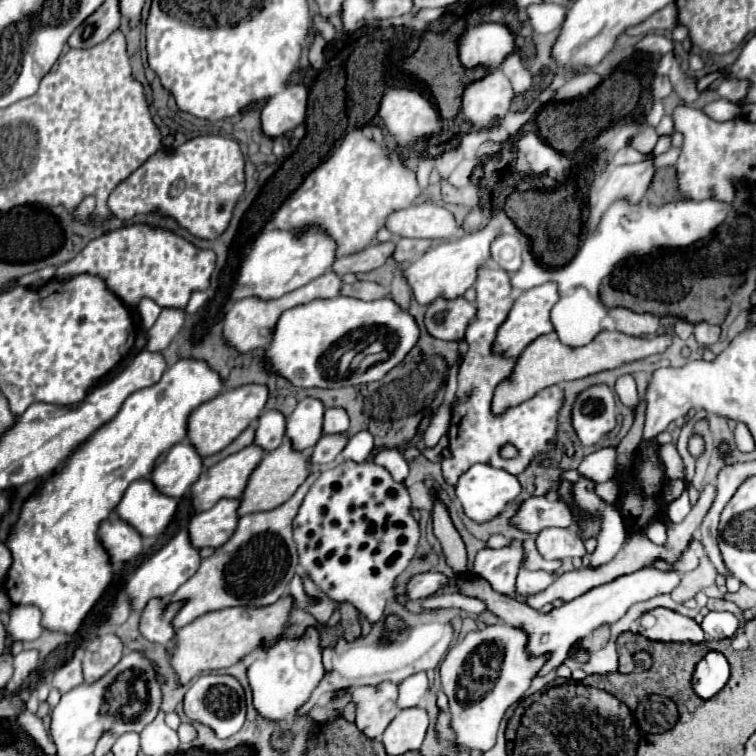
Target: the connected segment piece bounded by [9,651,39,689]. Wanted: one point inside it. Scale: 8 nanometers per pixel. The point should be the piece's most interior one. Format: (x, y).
(26, 661)

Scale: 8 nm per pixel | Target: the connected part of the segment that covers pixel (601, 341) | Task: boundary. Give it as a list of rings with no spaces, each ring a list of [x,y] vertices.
[[[669,329],[661,335],[653,335],[653,337],[629,337],[619,331],[601,331],[589,345],[567,347],[557,339],[557,335],[553,331],[547,335],[541,335],[525,347],[521,357],[517,357],[515,367],[511,369],[509,377],[505,377],[497,385],[493,401],[491,401],[491,413],[501,415],[509,407],[523,403],[523,401],[531,399],[535,393],[539,393],[541,389],[557,385],[561,381],[581,379],[581,377],[587,377],[587,375],[593,375],[593,373],[599,373],[605,369],[619,367],[629,361],[637,361],[637,359],[645,359],[655,353],[663,353],[671,345],[673,337],[675,337],[673,329]]]

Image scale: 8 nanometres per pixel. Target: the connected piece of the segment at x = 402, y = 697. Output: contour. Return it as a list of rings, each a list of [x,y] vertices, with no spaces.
[[[415,673],[415,675],[407,677],[403,683],[399,683],[397,707],[399,709],[417,707],[421,697],[427,693],[427,689],[429,689],[429,683],[427,683],[427,675],[425,673]]]

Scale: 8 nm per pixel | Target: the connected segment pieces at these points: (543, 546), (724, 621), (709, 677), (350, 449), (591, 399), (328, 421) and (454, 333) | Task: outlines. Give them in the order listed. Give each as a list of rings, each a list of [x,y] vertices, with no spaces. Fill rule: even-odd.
[[[549,527],[537,535],[537,551],[545,559],[565,559],[565,557],[583,558],[585,545],[575,527]]]
[[[709,611],[703,617],[701,629],[705,631],[707,639],[725,639],[733,637],[733,633],[739,629],[739,619],[733,613],[717,613]]]
[[[711,651],[695,667],[693,689],[701,699],[709,699],[727,683],[727,679],[729,679],[727,659],[721,653]]]
[[[359,431],[349,437],[341,455],[343,455],[343,459],[353,459],[353,461],[361,463],[361,461],[367,461],[371,449],[373,449],[373,435],[369,431]]]
[[[599,383],[577,395],[571,409],[571,425],[583,445],[593,445],[615,427],[615,415],[615,393]]]
[[[327,409],[323,419],[323,435],[345,435],[349,429],[349,417],[345,409]]]
[[[457,297],[453,301],[435,301],[427,307],[425,313],[425,329],[431,337],[457,341],[465,335],[465,325],[475,317],[477,309],[463,297]]]

